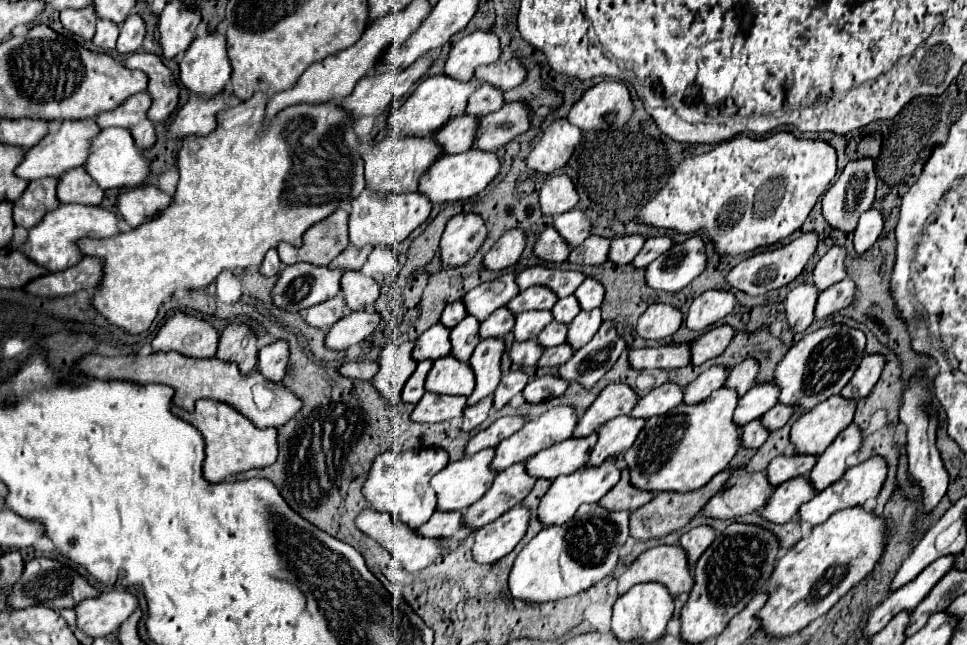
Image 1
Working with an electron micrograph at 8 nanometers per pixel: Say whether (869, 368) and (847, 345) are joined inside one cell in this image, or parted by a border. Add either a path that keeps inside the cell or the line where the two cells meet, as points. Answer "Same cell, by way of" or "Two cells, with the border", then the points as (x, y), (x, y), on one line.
Two cells, with the border (840, 395), (840, 392), (843, 391), (846, 384), (852, 379), (854, 372), (859, 368), (863, 355), (865, 355)

